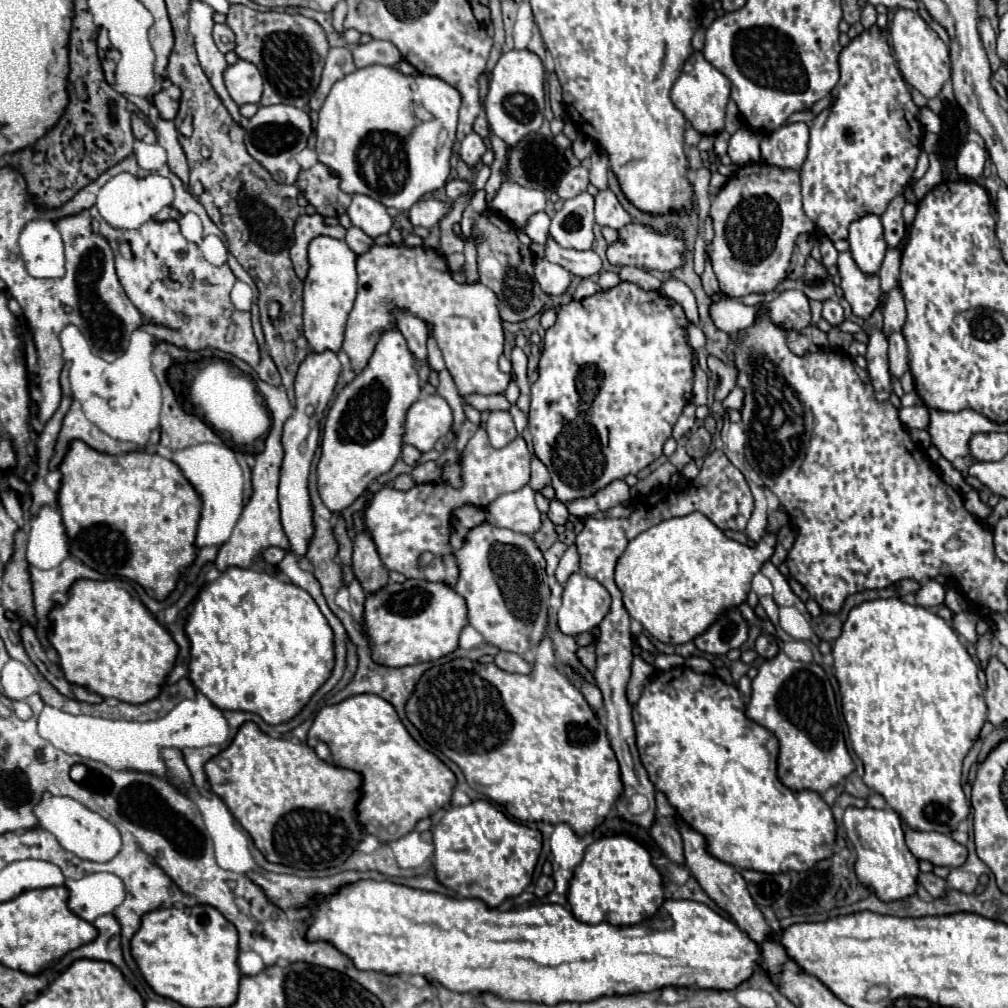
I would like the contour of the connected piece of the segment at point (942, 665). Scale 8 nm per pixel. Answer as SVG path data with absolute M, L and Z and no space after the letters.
M886 598L886 600L868 600L858 606L854 606L848 614L848 620L842 626L842 634L836 638L832 646L832 656L834 656L834 670L836 670L836 680L840 684L840 696L842 696L842 714L848 724L850 732L850 742L852 750L856 756L864 762L864 784L884 796L886 804L900 814L900 818L910 826L910 828L920 828L920 830L934 830L934 832L944 832L950 834L956 830L956 824L966 820L970 814L966 796L960 786L962 778L962 760L968 754L968 750L974 746L974 738L980 734L980 728L984 726L986 720L986 704L984 704L984 690L980 686L980 680L976 676L978 668L968 656L966 648L960 644L958 636L954 630L934 612L916 606L916 604L906 604L898 598Z

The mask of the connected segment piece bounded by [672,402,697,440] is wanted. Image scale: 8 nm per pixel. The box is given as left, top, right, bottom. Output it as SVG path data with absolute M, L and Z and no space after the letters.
M688 402L679 416L672 430L672 437L676 440L687 434L696 425L696 404Z

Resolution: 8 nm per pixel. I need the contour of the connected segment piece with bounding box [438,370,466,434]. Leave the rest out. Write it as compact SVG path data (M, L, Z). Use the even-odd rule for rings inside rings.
M442 370L438 376L440 376L438 394L440 394L440 396L448 402L448 404L450 404L450 408L452 408L452 416L454 416L452 432L454 432L454 434L458 434L458 430L460 430L462 422L466 420L466 416L464 416L464 406L462 406L462 396L458 394L458 390L456 390L456 386L454 386L452 376L450 376L450 372L448 372L448 370Z

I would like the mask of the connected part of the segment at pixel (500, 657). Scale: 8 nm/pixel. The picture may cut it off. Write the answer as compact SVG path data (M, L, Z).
M498 652L496 666L506 672L516 672L516 674L530 674L532 672L532 664L514 652Z

